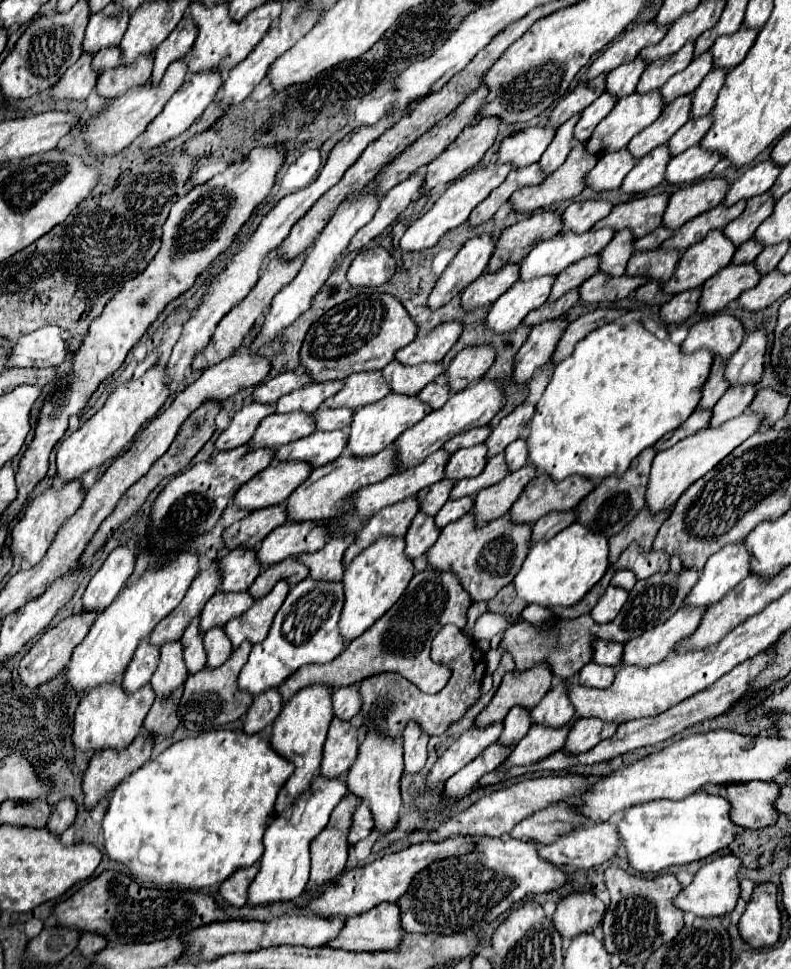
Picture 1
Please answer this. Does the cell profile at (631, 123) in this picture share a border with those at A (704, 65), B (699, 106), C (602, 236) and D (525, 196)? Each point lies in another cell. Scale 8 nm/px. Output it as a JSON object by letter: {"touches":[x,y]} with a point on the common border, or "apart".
{"A":{"touches":[661,97]},"B":"apart","C":"apart","D":{"touches":[589,153]}}

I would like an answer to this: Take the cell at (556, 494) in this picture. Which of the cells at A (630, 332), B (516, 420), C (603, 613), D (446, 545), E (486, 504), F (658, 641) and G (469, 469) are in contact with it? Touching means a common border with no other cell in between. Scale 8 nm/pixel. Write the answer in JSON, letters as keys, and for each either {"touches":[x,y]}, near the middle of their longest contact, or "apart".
{"A":{"touches":[567,477]},"B":"apart","C":"apart","D":{"touches":[517,523]},"E":{"touches":[519,495]},"F":"apart","G":"apart"}

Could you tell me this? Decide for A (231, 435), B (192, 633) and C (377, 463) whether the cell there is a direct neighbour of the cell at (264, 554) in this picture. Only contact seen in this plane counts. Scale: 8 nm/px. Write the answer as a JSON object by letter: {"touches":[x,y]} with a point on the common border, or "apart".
{"A":"apart","B":"apart","C":{"touches":[304,521]}}

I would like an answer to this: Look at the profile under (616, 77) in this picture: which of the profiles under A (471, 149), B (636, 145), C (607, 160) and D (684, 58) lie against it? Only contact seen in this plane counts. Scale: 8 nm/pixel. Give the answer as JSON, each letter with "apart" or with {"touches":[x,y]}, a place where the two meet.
{"A":"apart","B":"apart","C":"apart","D":{"touches":[638,78]}}

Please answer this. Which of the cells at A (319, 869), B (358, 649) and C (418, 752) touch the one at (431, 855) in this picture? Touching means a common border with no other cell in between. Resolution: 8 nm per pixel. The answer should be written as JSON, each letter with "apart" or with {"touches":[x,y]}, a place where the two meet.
{"A":{"touches":[331,881]},"B":"apart","C":"apart"}

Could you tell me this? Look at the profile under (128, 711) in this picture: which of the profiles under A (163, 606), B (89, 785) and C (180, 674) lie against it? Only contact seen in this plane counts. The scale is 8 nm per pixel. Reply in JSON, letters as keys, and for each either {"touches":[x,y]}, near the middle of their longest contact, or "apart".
{"A":{"touches":[100,687]},"B":{"touches":[118,751]},"C":{"touches":[152,690]}}

